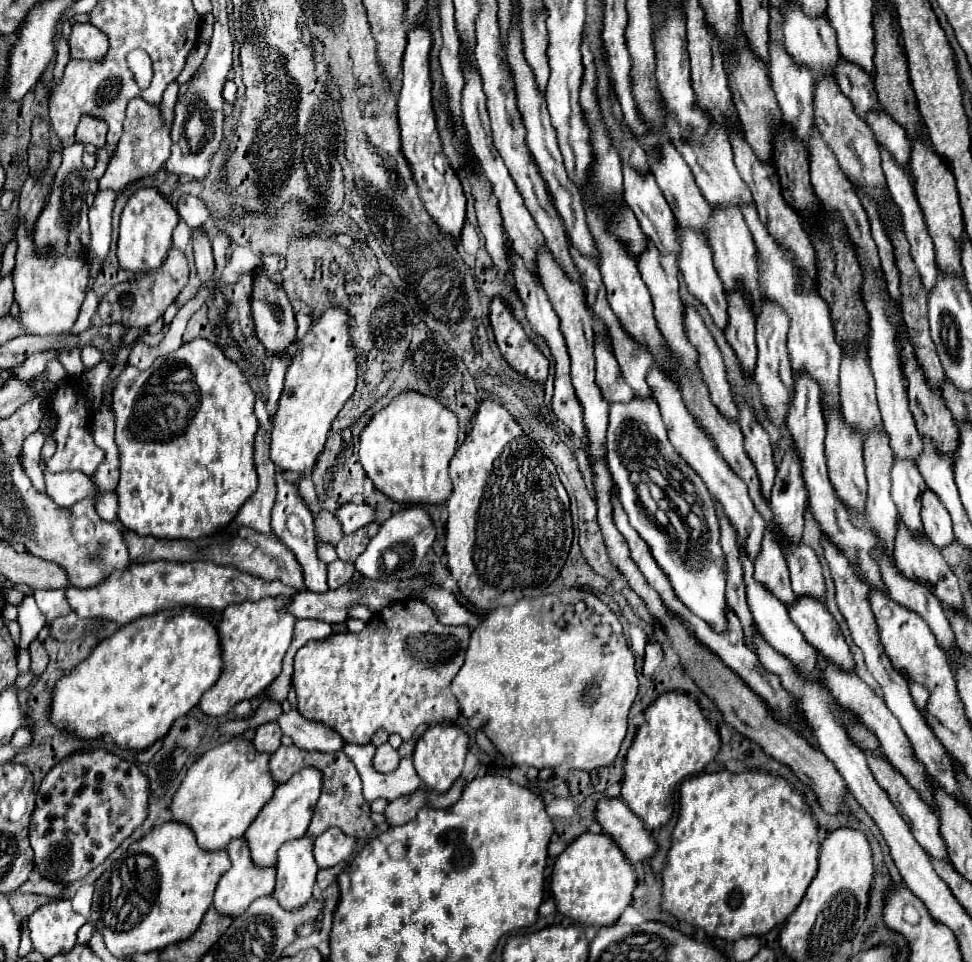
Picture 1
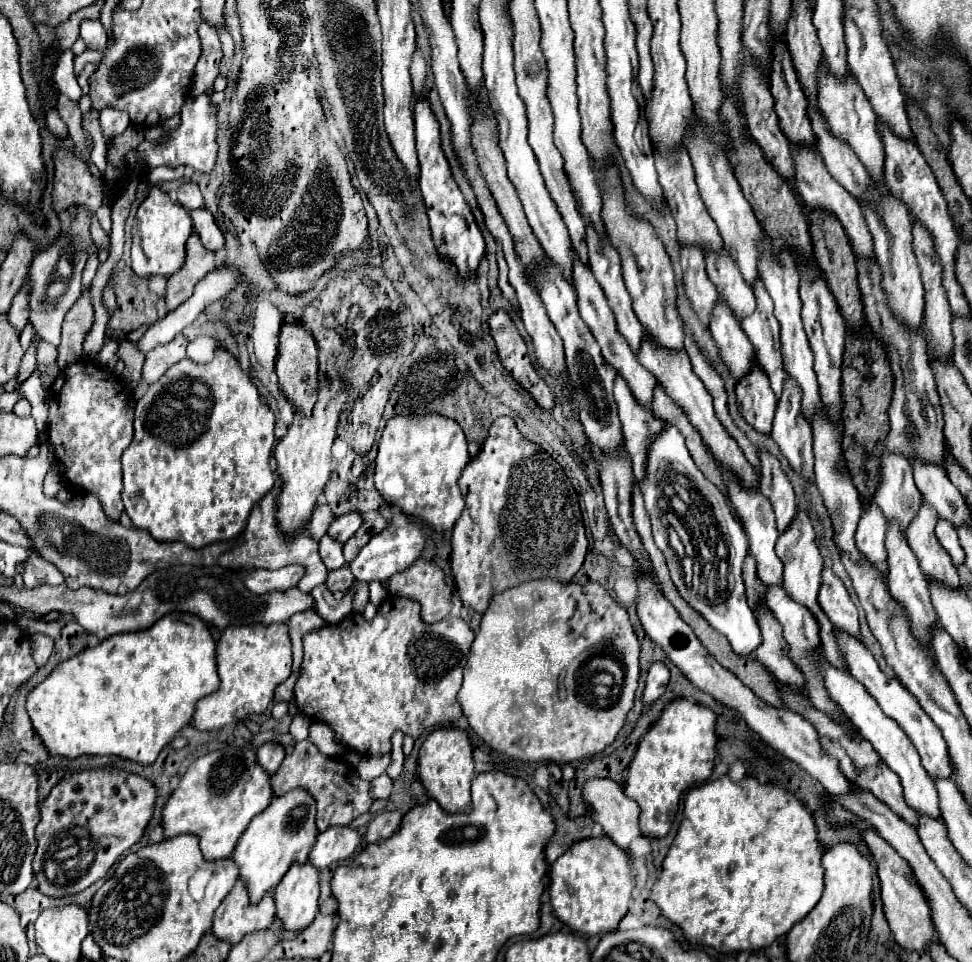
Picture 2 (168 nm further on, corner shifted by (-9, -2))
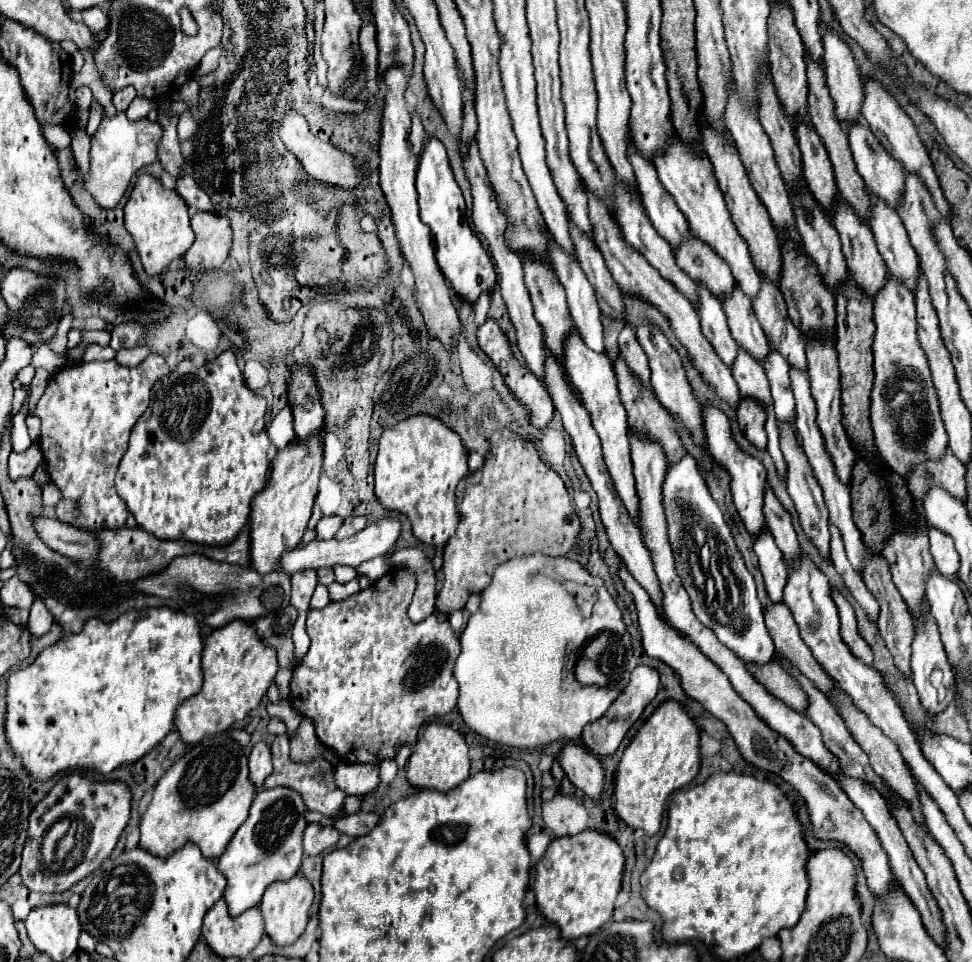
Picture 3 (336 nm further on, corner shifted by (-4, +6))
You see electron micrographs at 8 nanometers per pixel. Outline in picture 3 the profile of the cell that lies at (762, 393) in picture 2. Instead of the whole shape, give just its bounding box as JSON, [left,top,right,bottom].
[738,400,766,448]

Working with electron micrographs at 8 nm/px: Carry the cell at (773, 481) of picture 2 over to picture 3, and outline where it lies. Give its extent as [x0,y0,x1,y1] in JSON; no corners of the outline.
[764,486,802,566]

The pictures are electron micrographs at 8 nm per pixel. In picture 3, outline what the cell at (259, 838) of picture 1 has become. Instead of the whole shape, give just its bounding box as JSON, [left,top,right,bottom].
[218,788,306,916]

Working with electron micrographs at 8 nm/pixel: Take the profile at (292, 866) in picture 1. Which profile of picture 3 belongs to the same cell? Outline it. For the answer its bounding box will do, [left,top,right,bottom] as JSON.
[260,874,314,946]

